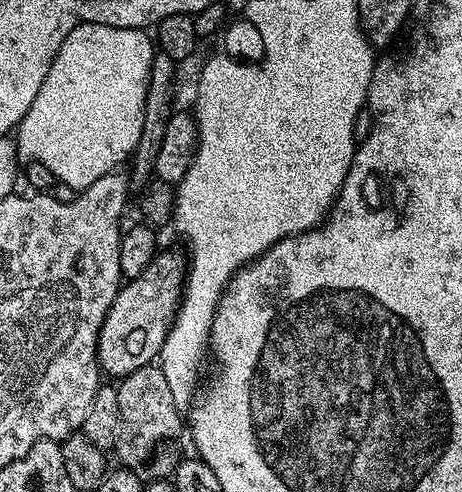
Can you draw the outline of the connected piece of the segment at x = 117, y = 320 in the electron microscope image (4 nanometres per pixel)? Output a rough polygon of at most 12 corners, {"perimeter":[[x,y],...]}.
{"perimeter":[[157,253],[108,305],[96,360],[112,380],[157,361],[182,262]]}

